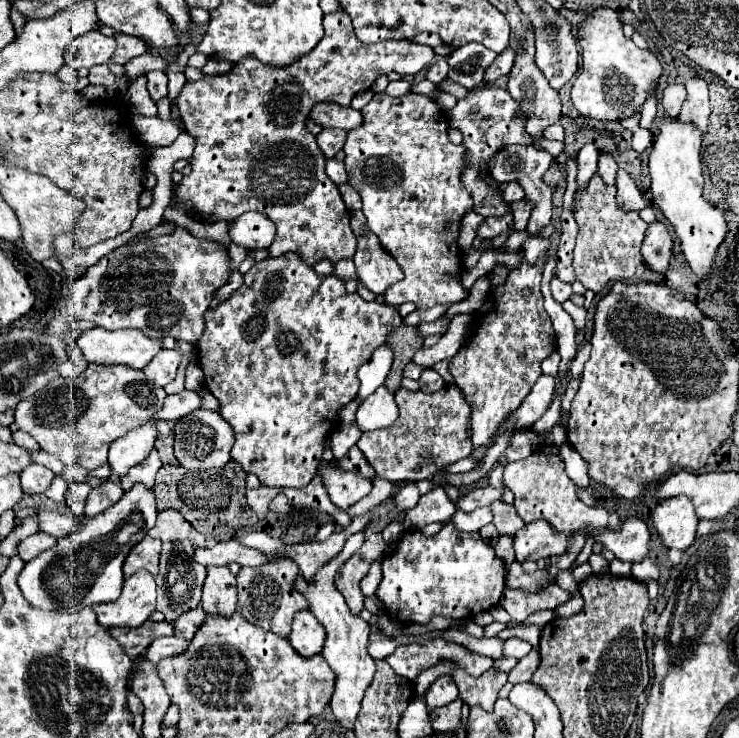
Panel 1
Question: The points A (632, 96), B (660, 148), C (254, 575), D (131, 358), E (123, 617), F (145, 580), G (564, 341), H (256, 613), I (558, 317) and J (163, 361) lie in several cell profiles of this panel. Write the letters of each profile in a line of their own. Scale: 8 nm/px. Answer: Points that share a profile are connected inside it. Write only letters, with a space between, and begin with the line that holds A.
A
B
C H
D
E F
G I
J

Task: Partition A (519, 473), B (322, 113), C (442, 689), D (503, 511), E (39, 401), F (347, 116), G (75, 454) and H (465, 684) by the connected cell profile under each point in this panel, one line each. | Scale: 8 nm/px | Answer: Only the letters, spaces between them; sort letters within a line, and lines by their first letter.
A
B F
C
D
E G
H

